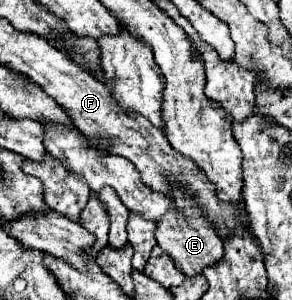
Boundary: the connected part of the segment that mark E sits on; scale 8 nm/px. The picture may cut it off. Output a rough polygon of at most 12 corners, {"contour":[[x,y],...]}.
{"contour":[[173,182],[157,242],[185,276],[221,260],[223,242]]}

